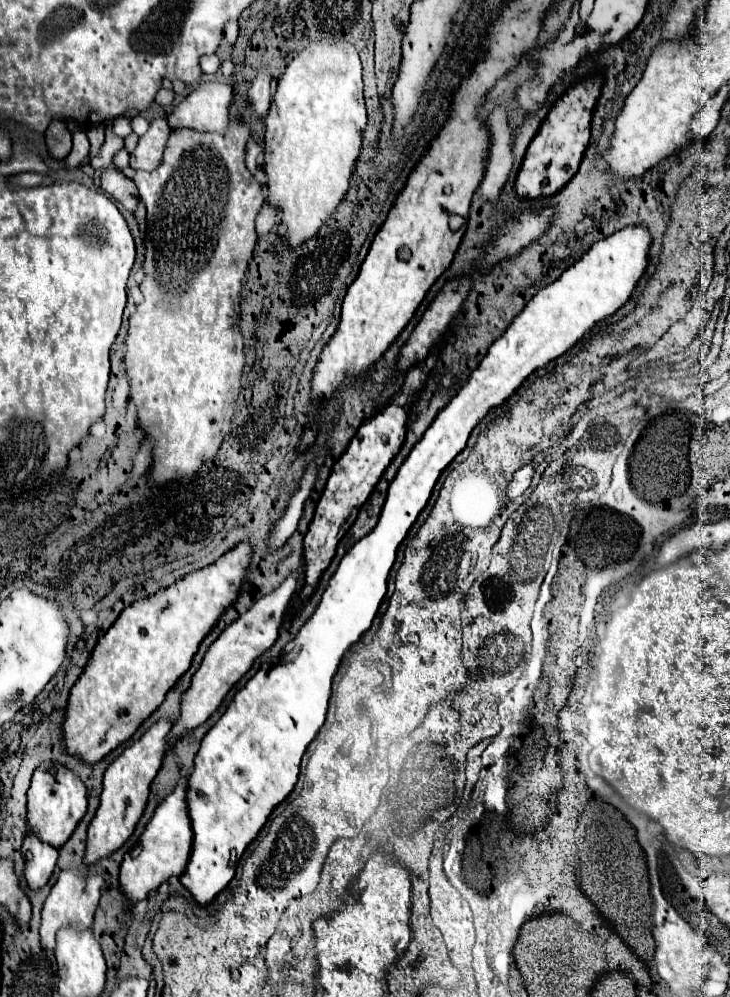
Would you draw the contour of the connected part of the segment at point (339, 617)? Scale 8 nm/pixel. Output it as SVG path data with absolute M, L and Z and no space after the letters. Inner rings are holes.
M624 227L608 239L600 239L594 247L590 247L590 251L586 251L582 259L578 259L578 263L574 263L574 267L568 267L554 283L542 287L526 303L526 307L514 317L514 321L502 333L502 337L498 337L492 343L490 351L486 353L486 359L482 359L482 363L474 369L474 375L470 375L468 383L438 413L438 417L432 421L424 437L414 445L414 449L398 469L398 475L388 487L388 497L382 507L378 525L366 537L354 543L354 547L342 557L310 619L302 625L298 635L284 647L284 653L278 659L264 663L260 671L236 693L226 713L204 735L200 751L194 761L194 773L188 779L188 811L194 831L192 855L186 871L180 875L182 885L188 887L188 891L200 905L212 901L232 881L236 873L236 863L242 857L244 849L264 827L268 815L292 793L294 785L298 783L300 759L306 747L316 737L318 729L326 721L328 699L332 693L332 677L336 675L338 665L344 659L344 653L370 629L378 613L378 607L386 595L386 583L390 569L396 561L396 549L404 541L408 529L414 525L420 511L426 507L440 473L466 447L474 427L494 407L510 399L514 391L526 381L526 377L530 377L536 369L546 367L560 355L568 353L596 323L614 315L632 297L640 277L646 273L648 255L650 231L646 231L646 227Z

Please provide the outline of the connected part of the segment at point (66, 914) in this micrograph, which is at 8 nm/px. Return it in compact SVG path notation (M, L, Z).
M70 867L66 871L60 873L56 885L52 887L44 909L42 909L42 925L40 925L40 939L42 939L42 947L46 949L54 949L56 943L56 931L64 925L64 923L78 923L80 929L90 927L92 925L92 917L94 911L98 907L98 899L100 899L100 891L104 887L104 877L100 873L80 873L80 869Z

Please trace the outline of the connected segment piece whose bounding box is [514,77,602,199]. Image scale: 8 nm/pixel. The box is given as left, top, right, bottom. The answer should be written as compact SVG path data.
M586 79L580 81L578 85L570 87L570 91L556 101L544 123L540 125L540 131L532 139L524 163L520 167L520 173L516 177L514 193L518 197L528 197L528 199L542 199L558 193L566 183L574 177L578 171L580 159L586 151L588 139L590 139L590 119L592 119L592 109L594 103L600 95L600 85L602 79Z

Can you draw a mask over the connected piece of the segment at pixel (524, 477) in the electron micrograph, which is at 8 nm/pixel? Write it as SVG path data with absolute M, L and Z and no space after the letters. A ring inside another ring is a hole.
M530 461L530 463L524 463L524 465L514 473L514 479L510 481L508 491L506 491L508 499L514 499L514 497L522 495L522 493L530 487L534 471L536 471L536 463L532 463L532 461Z

